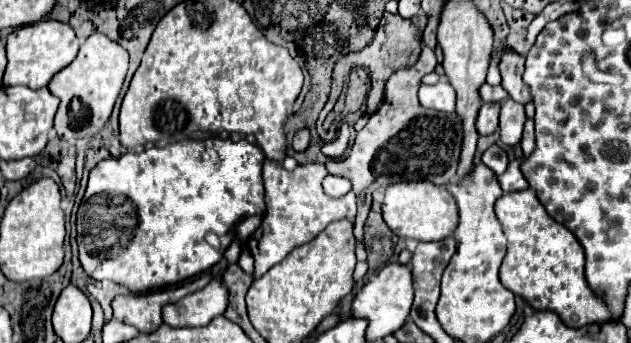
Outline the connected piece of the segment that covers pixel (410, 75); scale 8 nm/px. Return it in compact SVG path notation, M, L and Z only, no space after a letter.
M424 46L418 62L412 68L394 72L386 82L384 102L370 116L368 124L358 132L352 152L346 160L330 160L326 168L330 174L344 176L352 182L352 190L358 198L358 214L354 222L356 242L364 242L364 222L372 206L372 192L380 186L402 180L428 180L438 186L446 186L456 176L458 152L462 146L462 124L456 114L444 114L426 110L418 102L418 88L422 76L434 72L436 56Z

